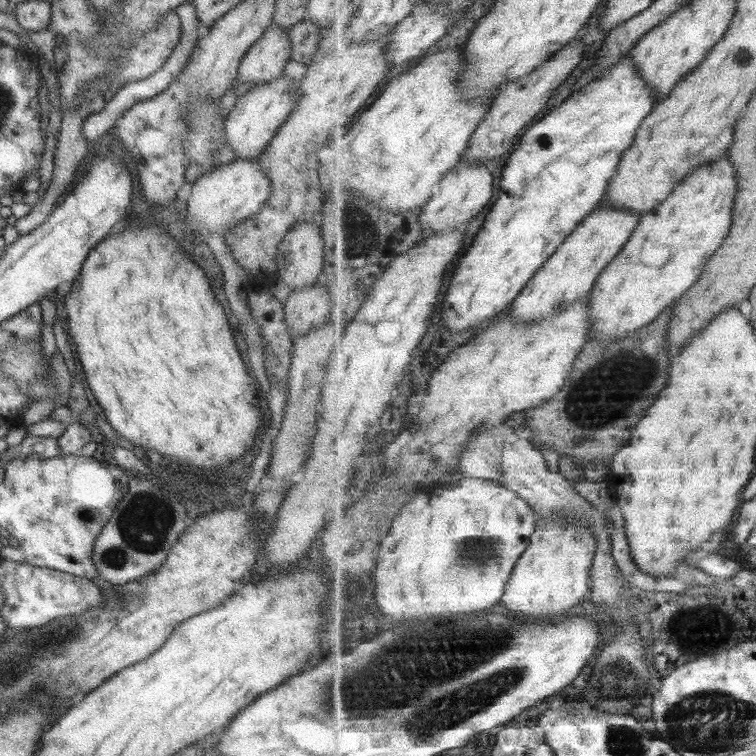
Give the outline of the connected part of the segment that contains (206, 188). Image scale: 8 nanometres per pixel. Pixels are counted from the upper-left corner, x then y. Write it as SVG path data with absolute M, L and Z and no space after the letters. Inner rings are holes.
M245 158L218 165L212 172L204 173L191 186L187 200L185 226L203 235L209 232L224 233L233 224L250 218L266 204L271 189L270 179L259 162Z

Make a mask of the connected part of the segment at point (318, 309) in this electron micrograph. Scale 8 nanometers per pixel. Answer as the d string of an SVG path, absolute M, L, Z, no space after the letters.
M320 286L296 289L284 303L284 322L290 339L298 339L327 322L330 310L330 294Z

